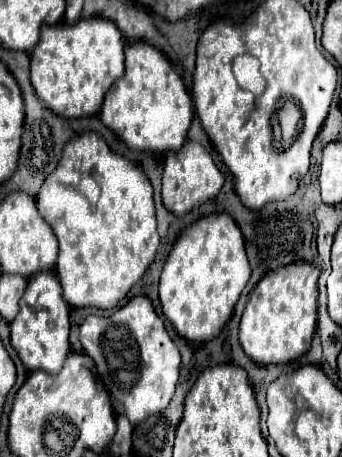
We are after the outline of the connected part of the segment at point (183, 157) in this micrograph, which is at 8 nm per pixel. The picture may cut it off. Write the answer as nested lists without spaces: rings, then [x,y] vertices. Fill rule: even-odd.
[[[186,141],[184,147],[178,153],[176,151],[168,151],[166,153],[164,177],[162,177],[162,199],[164,199],[166,209],[172,211],[174,215],[182,217],[192,207],[208,201],[208,199],[214,199],[218,195],[218,191],[222,189],[222,185],[224,185],[224,175],[214,165],[212,157],[202,147],[202,143]]]

